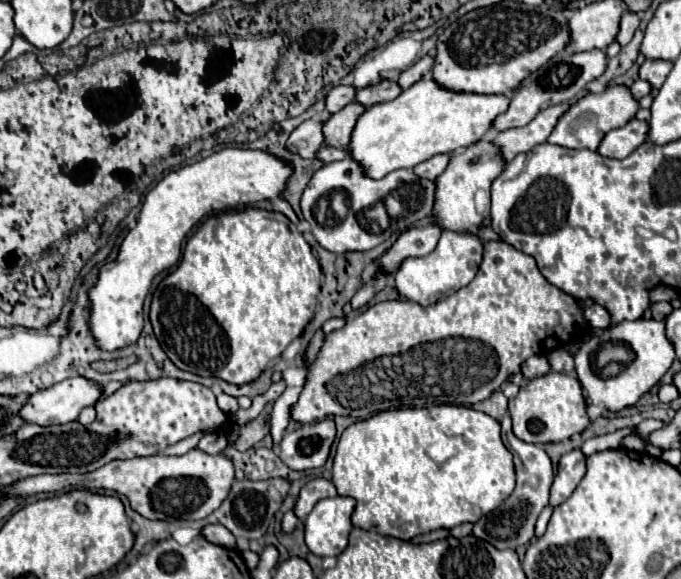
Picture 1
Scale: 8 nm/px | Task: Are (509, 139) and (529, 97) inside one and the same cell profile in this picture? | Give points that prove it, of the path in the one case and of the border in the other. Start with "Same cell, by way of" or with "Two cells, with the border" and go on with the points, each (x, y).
Two cells, with the border (494, 132), (503, 132), (510, 128), (525, 126), (540, 112), (546, 110), (546, 108), (556, 104), (563, 104), (564, 102), (572, 102)

